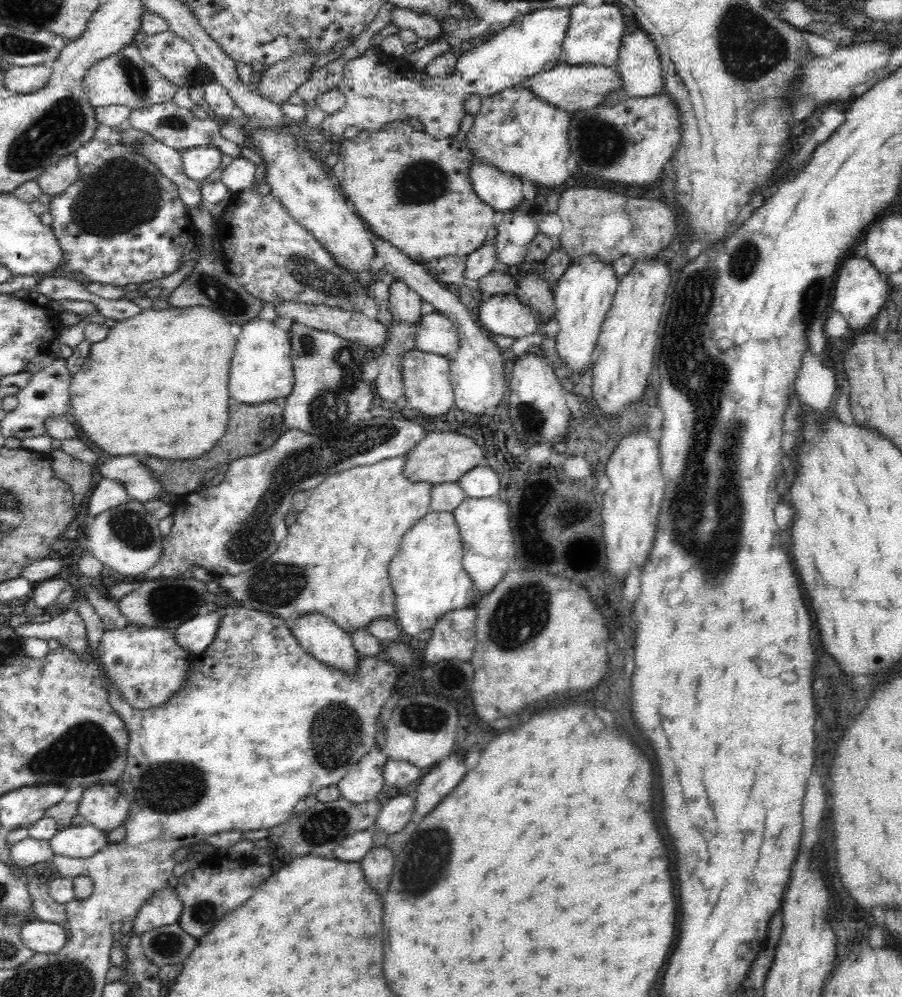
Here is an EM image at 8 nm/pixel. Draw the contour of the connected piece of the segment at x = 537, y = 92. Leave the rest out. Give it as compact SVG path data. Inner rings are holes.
M560 63L552 67L552 70L544 71L526 80L526 84L533 92L533 96L541 98L549 105L557 106L566 112L586 110L598 106L604 102L611 93L617 94L618 98L626 96L623 90L621 74L616 65L611 68L600 65L574 65Z

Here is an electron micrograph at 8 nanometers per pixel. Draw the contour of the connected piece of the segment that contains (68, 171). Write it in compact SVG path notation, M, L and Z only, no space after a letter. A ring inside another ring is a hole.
M72 152L48 166L37 178L37 181L44 194L55 197L56 194L63 193L68 186L77 181L79 172L76 153Z

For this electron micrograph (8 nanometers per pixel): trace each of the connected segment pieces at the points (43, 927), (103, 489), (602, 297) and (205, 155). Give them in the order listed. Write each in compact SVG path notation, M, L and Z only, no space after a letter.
M37 919L26 920L20 926L20 941L35 953L54 954L63 949L68 940L67 930L56 923Z
M102 477L96 488L94 488L92 496L90 496L87 516L91 520L94 516L98 516L100 512L104 512L108 508L114 508L118 504L124 504L129 499L130 496L126 488L120 482Z
M589 256L580 257L576 262L571 259L562 277L552 286L555 318L560 324L556 350L566 366L570 366L574 372L580 372L593 364L590 354L597 346L598 332L612 306L618 285L619 278L611 263L605 264L599 257Z
M210 145L186 149L181 153L184 172L188 178L200 183L220 166L223 155L219 148Z

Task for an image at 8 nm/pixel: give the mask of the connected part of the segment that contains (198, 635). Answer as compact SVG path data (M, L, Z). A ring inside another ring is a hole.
M216 612L194 616L175 629L177 644L186 652L198 655L204 652L216 636L221 616Z

